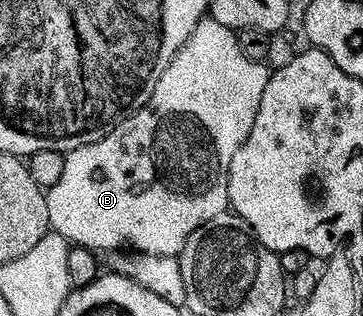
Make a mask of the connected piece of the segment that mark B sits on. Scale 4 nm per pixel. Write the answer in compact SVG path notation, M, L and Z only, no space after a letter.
M205 16L203 21L194 27L190 39L174 55L170 67L162 71L162 79L158 79L158 84L154 87L154 95L146 99L146 103L134 115L130 115L114 131L110 131L102 139L94 143L86 143L77 149L71 149L64 154L65 166L62 175L59 176L58 183L54 183L46 189L46 208L49 211L48 228L53 233L62 235L73 246L84 246L93 251L100 249L112 249L111 251L135 251L138 253L149 253L150 255L166 255L176 257L182 251L186 239L202 223L214 219L220 213L229 208L228 204L228 172L230 171L230 159L234 159L234 153L250 135L250 127L254 127L254 115L258 115L258 103L262 99L262 91L266 91L266 83L270 76L270 69L267 64L259 63L252 57L244 54L244 49L240 46L240 41L233 30L222 27L214 18Z

